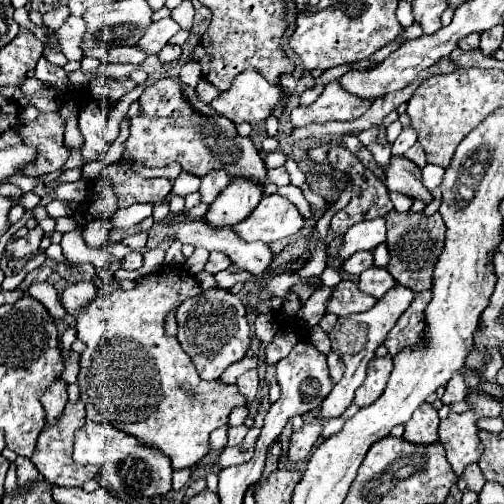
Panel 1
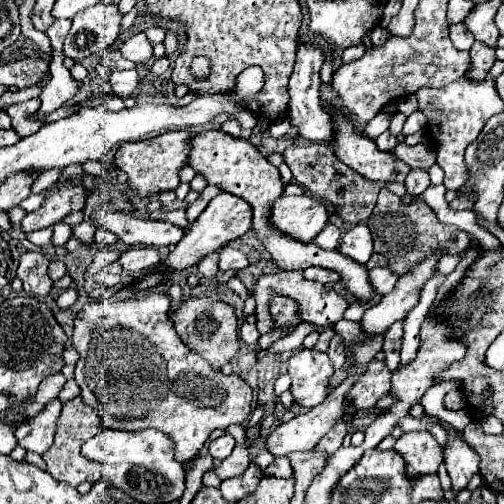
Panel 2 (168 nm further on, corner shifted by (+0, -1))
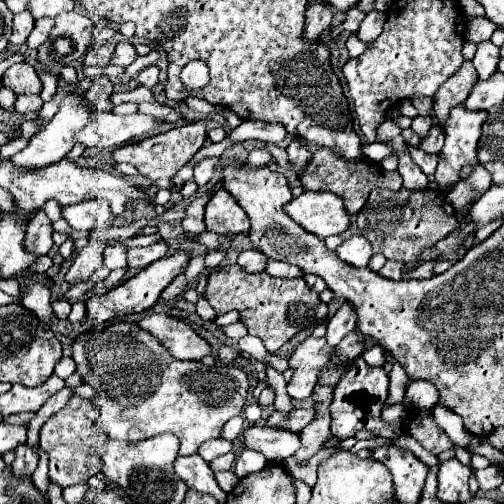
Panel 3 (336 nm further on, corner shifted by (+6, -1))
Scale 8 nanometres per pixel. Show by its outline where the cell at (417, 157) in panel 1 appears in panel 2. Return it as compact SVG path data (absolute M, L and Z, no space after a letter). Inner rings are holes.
M398 142L396 148L392 150L392 154L406 162L410 168L430 168L436 164L436 152L432 146L428 144L416 144L416 146L408 146L404 142Z

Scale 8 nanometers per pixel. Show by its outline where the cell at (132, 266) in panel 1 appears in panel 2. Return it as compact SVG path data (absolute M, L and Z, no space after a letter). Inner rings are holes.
M128 248L126 254L122 254L120 264L126 272L140 274L160 262L160 256L154 248ZM132 250L132 252L130 252Z

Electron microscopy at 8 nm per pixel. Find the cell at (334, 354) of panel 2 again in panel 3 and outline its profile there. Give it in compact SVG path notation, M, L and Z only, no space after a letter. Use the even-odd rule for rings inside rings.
M344 304L330 320L328 320L328 328L326 328L326 340L332 348L336 348L340 344L340 340L344 338L346 332L352 332L356 328L356 316L352 312L352 308L348 304Z

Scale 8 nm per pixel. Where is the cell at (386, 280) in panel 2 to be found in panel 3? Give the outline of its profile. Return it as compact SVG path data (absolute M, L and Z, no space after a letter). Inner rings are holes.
M388 260L378 274L388 278L388 280L402 280L402 264L396 264L396 262Z

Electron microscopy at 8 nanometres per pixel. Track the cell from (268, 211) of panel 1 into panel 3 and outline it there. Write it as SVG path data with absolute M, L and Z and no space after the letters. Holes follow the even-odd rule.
M302 192L284 206L284 212L306 232L322 240L342 234L350 224L340 196L332 192Z

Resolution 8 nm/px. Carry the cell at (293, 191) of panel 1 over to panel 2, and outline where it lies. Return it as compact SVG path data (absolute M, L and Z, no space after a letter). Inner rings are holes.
M328 224L324 228L324 232L314 238L314 242L316 244L322 244L324 250L336 250L338 248L338 240L340 240L340 230L334 224Z

